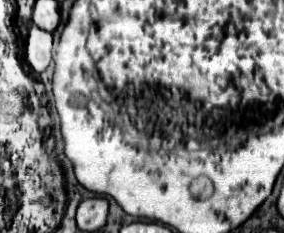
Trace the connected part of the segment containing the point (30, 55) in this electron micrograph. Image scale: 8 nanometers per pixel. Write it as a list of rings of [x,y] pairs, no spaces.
[[[32,25],[26,41],[26,61],[36,73],[46,71],[52,61],[52,35],[36,25]]]

